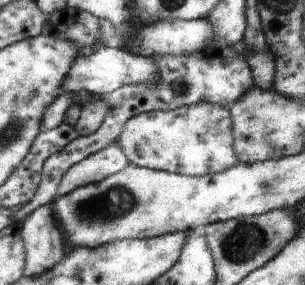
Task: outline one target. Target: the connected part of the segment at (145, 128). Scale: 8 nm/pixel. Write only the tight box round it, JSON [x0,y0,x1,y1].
[118,102,239,176]

